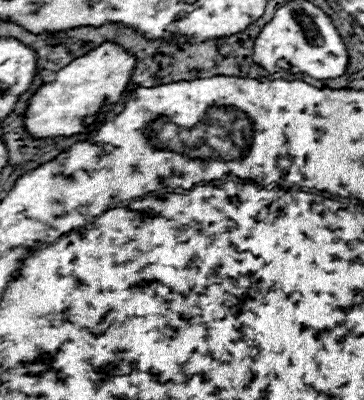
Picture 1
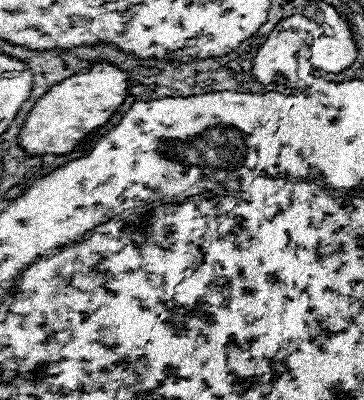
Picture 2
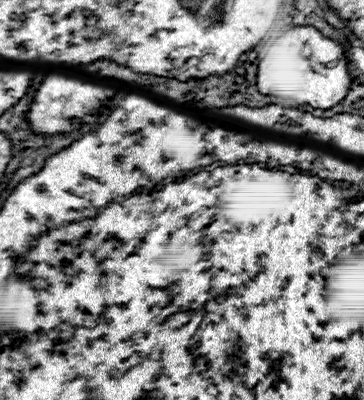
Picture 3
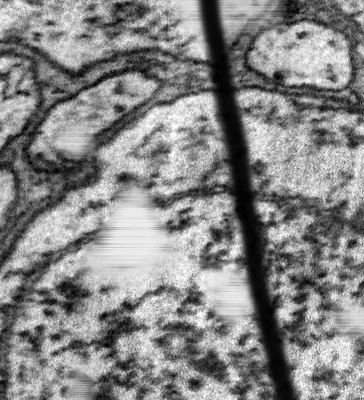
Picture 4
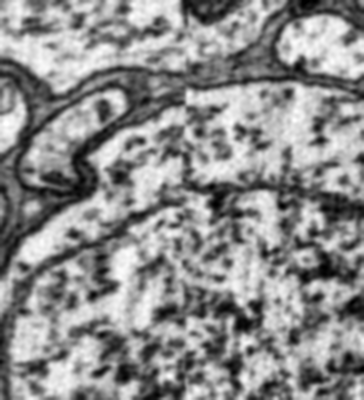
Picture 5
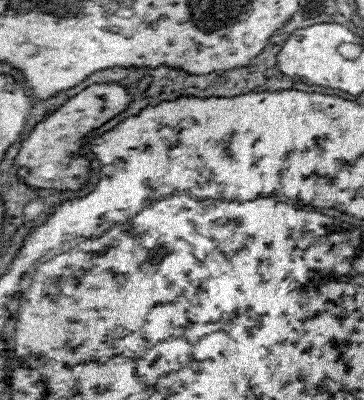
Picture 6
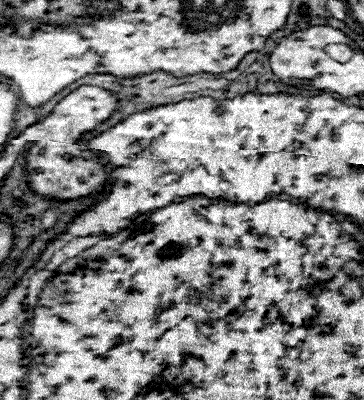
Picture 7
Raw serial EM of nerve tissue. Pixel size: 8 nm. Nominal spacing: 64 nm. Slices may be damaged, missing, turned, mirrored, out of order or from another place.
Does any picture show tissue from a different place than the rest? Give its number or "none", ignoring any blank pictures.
none

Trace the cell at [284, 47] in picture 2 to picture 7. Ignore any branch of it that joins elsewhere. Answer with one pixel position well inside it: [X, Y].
[299, 60]

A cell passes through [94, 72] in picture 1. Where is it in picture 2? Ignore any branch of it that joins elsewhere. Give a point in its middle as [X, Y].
[84, 103]

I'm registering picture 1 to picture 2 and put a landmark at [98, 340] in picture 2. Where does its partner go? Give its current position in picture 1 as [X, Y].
[103, 328]

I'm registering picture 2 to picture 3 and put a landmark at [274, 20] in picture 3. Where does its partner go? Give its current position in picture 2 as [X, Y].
[274, 13]

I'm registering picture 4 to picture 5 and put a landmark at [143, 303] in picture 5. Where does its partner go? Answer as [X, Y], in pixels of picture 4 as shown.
[160, 292]

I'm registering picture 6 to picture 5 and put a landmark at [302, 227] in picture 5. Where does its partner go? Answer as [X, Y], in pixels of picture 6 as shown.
[303, 236]

